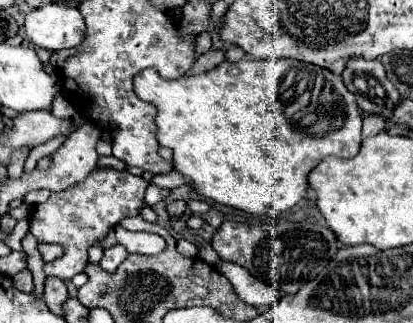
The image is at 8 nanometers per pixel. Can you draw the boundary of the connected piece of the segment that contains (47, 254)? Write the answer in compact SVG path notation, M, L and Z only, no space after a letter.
M43 243L43 245L39 245L39 251L43 255L43 261L55 261L63 253L61 245L57 245L57 243L47 243L47 245Z

